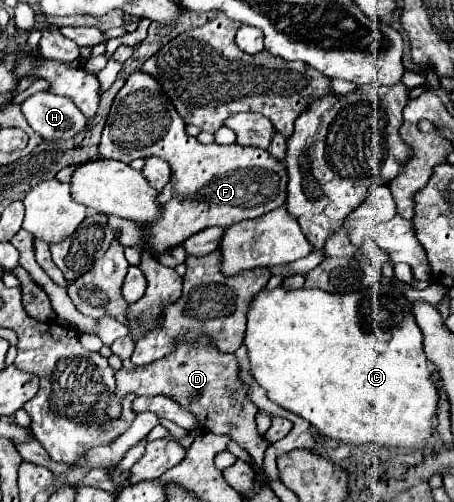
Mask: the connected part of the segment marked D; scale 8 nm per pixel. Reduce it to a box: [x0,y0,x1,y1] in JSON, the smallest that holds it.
[115,338,269,468]

